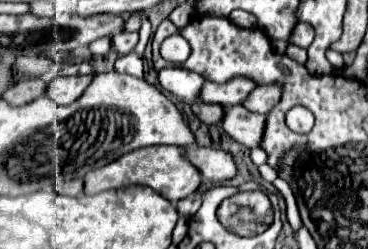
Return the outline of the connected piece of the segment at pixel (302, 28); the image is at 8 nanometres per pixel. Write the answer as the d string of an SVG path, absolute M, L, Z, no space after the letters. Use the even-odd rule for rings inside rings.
M298 22L292 30L292 36L290 36L290 44L296 44L300 48L308 48L312 44L312 38L314 38L314 30L310 24L306 22Z

